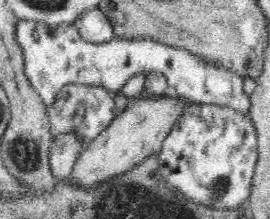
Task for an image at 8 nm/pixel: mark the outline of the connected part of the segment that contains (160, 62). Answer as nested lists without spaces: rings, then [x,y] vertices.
[[[20,21],[19,26],[17,27],[17,38],[19,44],[23,47],[25,51],[25,60],[26,60],[26,75],[29,77],[29,80],[33,82],[33,86],[38,90],[38,93],[41,95],[41,98],[45,101],[46,106],[49,106],[51,102],[54,102],[56,95],[61,91],[63,87],[66,87],[66,84],[90,84],[91,86],[100,86],[106,88],[112,94],[121,93],[122,88],[127,84],[127,81],[132,78],[135,74],[142,72],[144,75],[149,74],[152,71],[161,73],[167,79],[168,95],[169,97],[178,97],[188,100],[189,103],[198,103],[198,104],[211,104],[211,106],[222,106],[226,108],[231,108],[234,112],[239,112],[239,114],[248,115],[250,112],[250,103],[251,98],[246,95],[246,92],[243,90],[243,80],[244,78],[240,77],[235,70],[228,70],[222,68],[222,66],[217,66],[211,63],[205,63],[204,61],[190,55],[187,51],[182,49],[176,49],[168,47],[167,44],[162,43],[152,43],[152,41],[138,41],[138,40],[123,40],[114,38],[111,42],[104,42],[102,44],[91,44],[85,42],[78,30],[73,24],[60,23],[58,26],[48,27],[48,25],[43,23],[38,23],[35,21]]]

